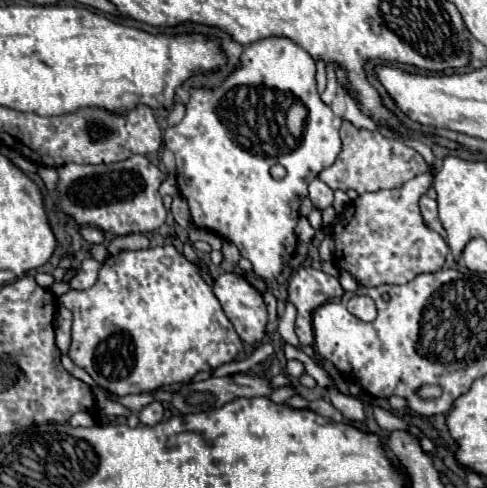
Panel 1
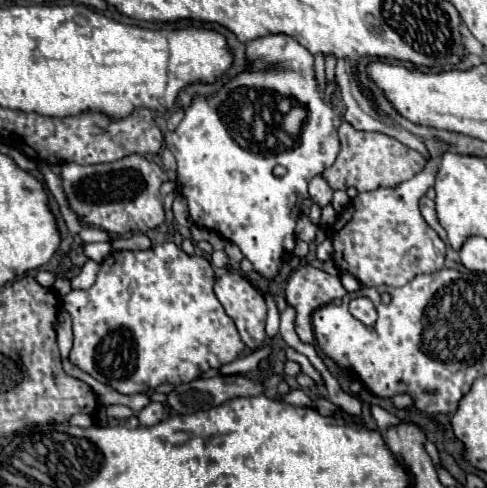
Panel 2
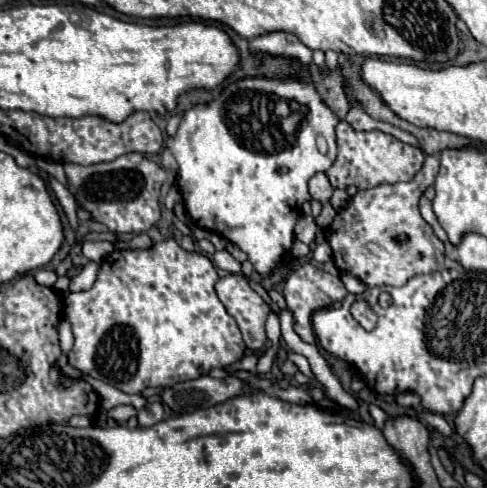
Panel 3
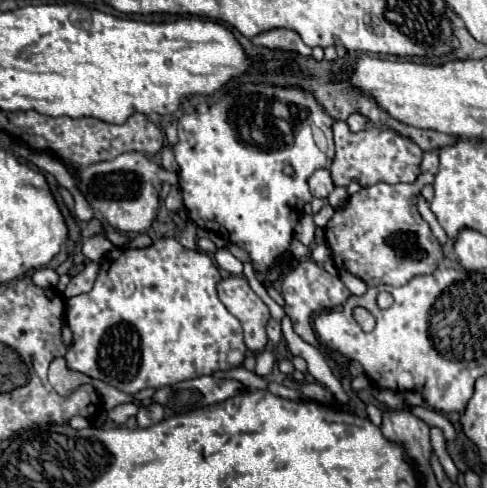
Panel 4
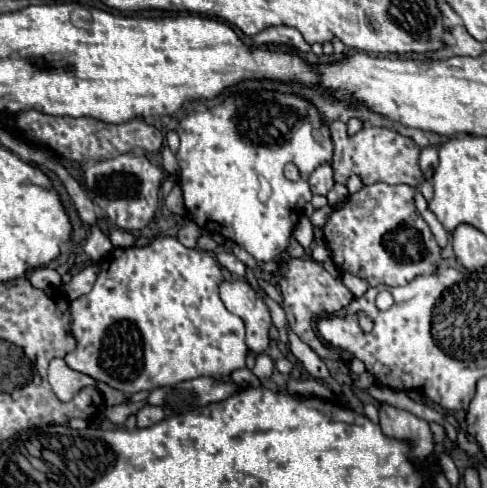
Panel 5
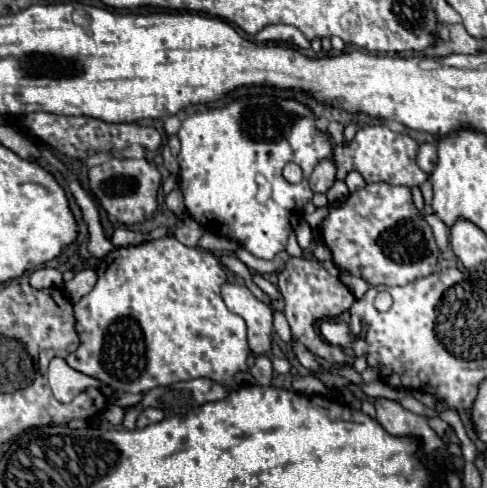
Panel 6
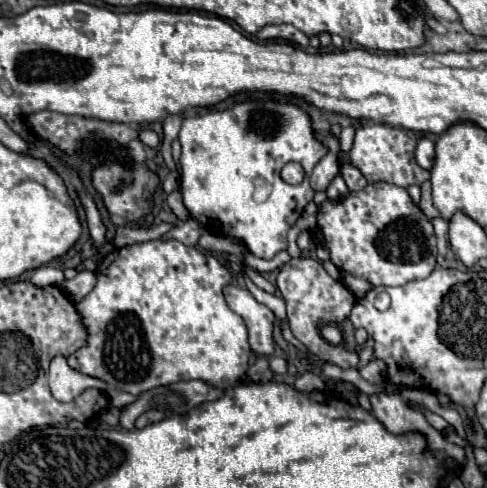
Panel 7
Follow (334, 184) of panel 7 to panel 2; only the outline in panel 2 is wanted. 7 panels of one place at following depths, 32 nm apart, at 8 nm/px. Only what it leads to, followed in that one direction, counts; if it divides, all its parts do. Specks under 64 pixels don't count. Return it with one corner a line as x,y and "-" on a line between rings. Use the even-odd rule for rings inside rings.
337,190
333,194
331,205
338,212
341,213
344,207
348,206
351,199
344,190

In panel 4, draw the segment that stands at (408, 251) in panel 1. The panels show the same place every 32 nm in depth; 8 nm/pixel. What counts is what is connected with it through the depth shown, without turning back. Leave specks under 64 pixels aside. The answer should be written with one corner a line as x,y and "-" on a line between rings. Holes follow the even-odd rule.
424,152
422,160
421,173
412,184
382,184
380,182
376,186
362,188
360,192
350,196
350,200
344,208
336,210
334,218
326,226
326,242
332,248
334,264
336,264
338,270
346,270
346,272
358,276
368,286
380,286
380,284
404,286
414,276
432,274
438,268
438,264
444,260
442,246
436,240
436,236
432,234
430,226
422,220
422,216
416,208
418,194
424,186
424,162
438,164
438,154
436,152

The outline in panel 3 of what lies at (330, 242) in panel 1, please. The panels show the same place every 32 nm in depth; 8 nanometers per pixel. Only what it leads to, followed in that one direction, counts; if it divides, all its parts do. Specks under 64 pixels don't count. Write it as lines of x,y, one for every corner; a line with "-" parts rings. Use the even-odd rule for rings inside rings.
329,243
318,244
313,251
313,258
320,263
330,260
332,258
332,250

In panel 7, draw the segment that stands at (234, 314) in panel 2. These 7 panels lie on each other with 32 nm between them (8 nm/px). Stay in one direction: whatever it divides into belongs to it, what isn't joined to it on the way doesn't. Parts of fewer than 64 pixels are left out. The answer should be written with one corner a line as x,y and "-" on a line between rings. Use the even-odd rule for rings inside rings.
228,284
224,286
224,298
230,310
240,314
248,326
250,348
256,356
270,356
274,352
274,312
260,304
246,288

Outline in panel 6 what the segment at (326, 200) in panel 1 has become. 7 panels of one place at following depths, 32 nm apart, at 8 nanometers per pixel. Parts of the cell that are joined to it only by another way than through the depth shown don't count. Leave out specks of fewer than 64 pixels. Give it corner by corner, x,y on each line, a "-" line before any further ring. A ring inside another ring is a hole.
330,158
330,160
322,160
322,162
314,168
314,172
312,172
312,176
310,176
310,188
312,188
312,192
322,192
322,194
326,194
326,190
334,184
334,180
336,180
334,160
332,160
332,158

